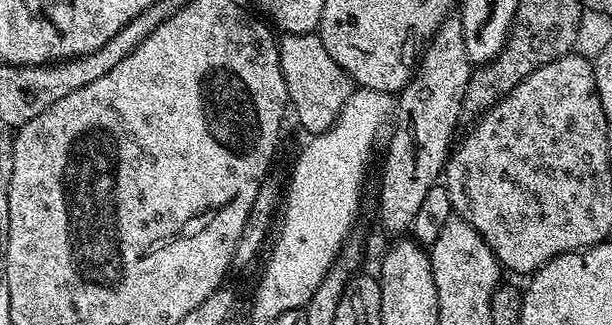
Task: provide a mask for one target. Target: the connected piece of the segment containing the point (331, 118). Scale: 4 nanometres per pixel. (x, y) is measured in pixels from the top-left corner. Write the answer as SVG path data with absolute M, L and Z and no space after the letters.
M284 34L279 39L281 71L287 86L287 98L293 111L299 114L299 123L308 136L320 135L337 121L340 109L349 101L353 84L345 69L329 57L329 49L318 34Z

